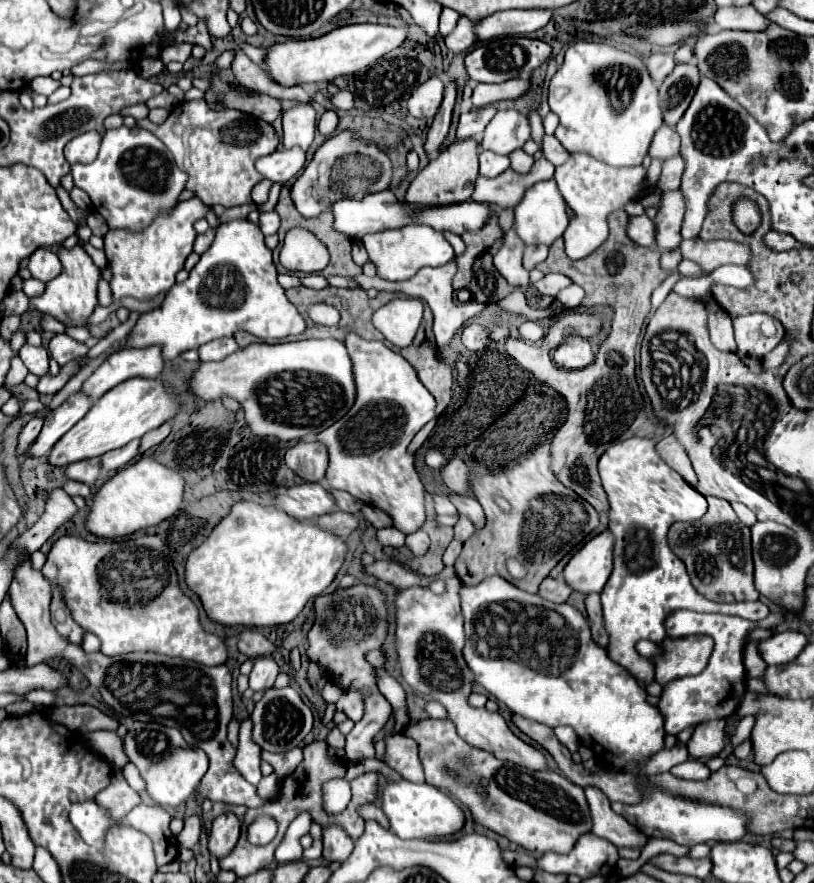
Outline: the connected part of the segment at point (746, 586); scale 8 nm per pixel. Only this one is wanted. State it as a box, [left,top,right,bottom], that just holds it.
[669,496,759,602]

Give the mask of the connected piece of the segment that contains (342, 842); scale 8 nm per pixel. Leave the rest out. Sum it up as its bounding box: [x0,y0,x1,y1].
[323,824,353,862]

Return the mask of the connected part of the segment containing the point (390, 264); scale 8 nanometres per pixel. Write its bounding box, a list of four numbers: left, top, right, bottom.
[361,224,455,282]

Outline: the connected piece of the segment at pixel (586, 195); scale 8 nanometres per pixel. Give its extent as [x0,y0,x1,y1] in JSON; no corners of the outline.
[555,152,647,260]

